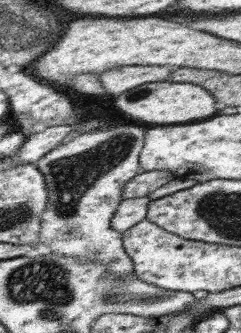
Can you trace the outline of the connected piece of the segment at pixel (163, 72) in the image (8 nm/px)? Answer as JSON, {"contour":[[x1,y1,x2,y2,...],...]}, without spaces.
{"contour":[[122,66,99,74,100,84,108,94,120,94,140,84,166,80,172,72,170,66]]}

